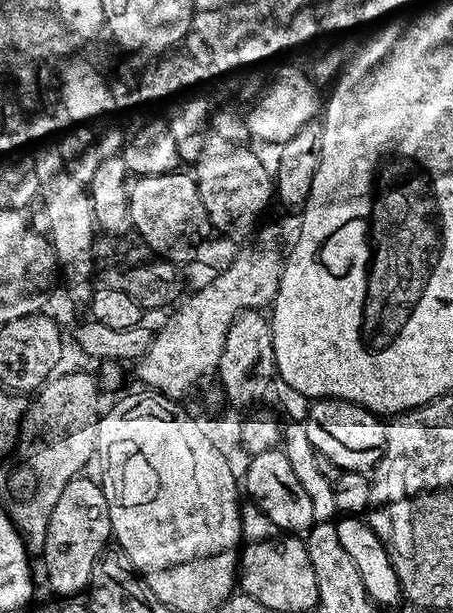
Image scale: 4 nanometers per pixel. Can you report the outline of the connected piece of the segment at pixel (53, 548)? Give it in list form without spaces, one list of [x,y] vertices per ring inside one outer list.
[[[79,477],[64,485],[64,493],[56,500],[56,509],[52,509],[52,521],[48,521],[48,533],[40,562],[46,566],[46,579],[50,587],[62,597],[78,597],[90,586],[92,565],[107,550],[106,542],[112,539],[108,501],[102,492],[102,484],[97,478]]]

